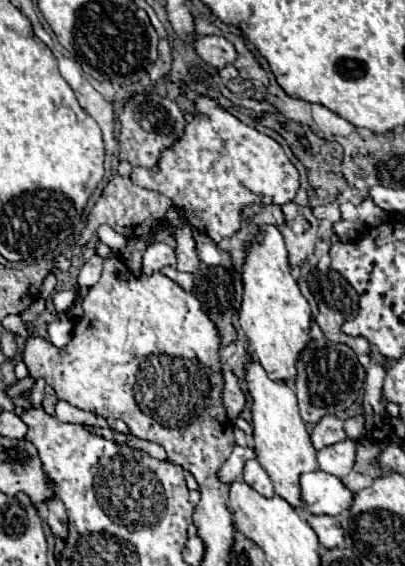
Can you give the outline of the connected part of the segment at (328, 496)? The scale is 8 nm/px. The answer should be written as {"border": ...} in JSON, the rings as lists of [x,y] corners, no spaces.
{"border":[[[318,469],[318,471],[302,475],[300,487],[302,487],[304,509],[308,513],[336,517],[342,511],[352,507],[354,493],[336,475],[330,475]]]}

